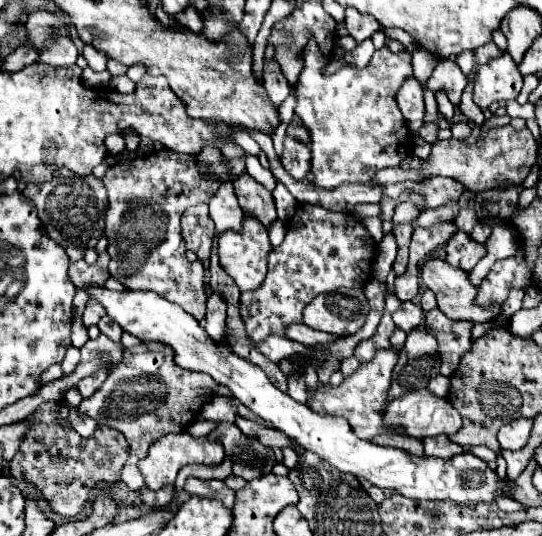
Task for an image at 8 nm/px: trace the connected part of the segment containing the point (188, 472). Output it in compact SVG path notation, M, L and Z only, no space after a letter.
M224 459L220 465L187 465L180 469L178 479L176 479L176 491L180 493L188 477L197 477L200 479L226 479L232 473L232 459Z

